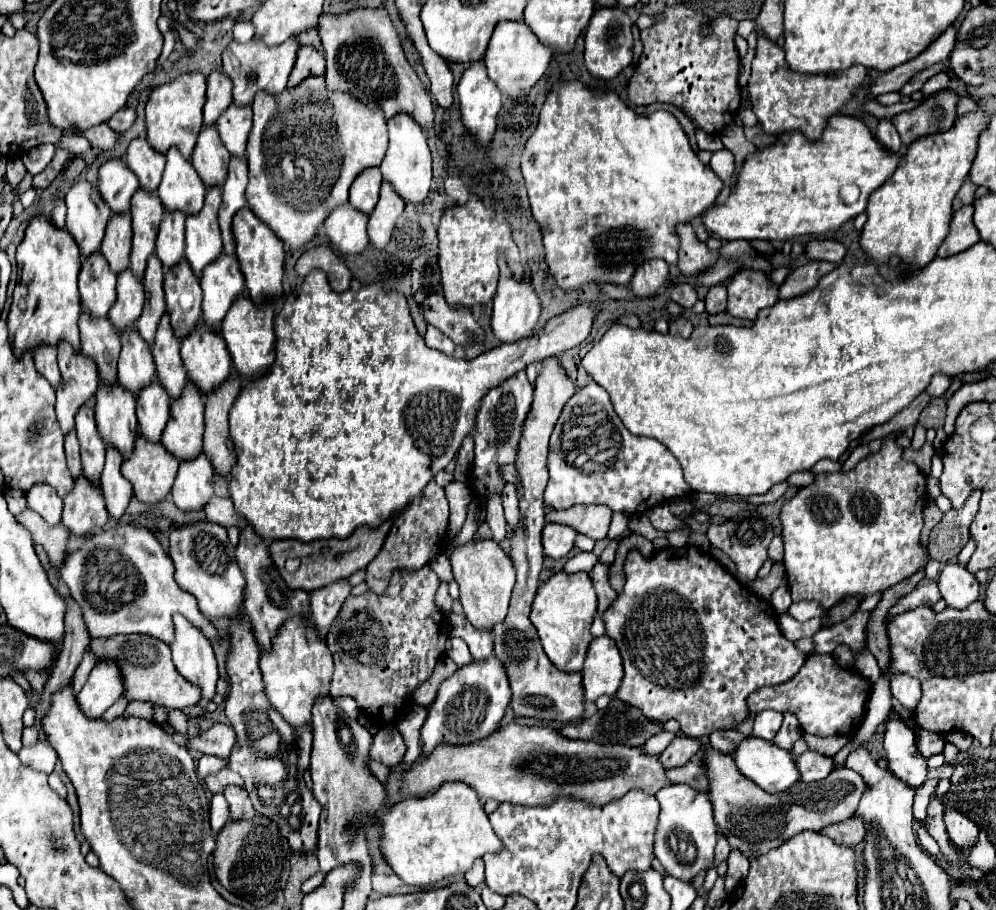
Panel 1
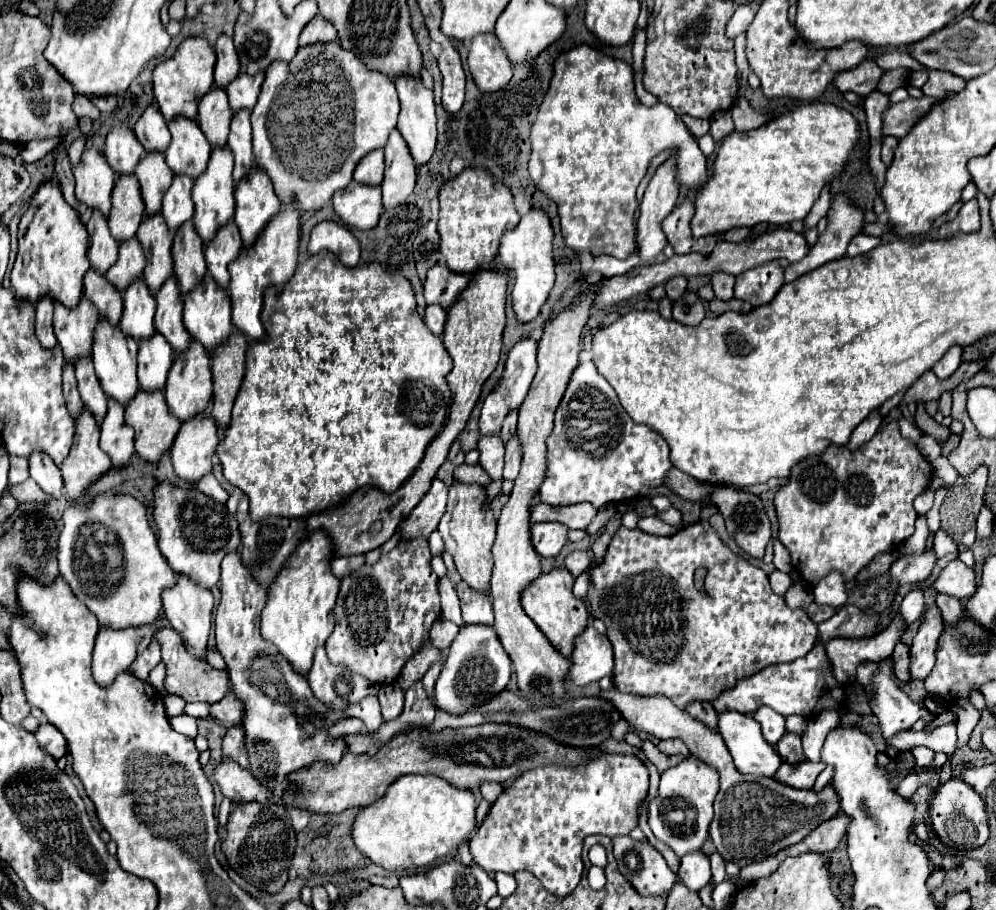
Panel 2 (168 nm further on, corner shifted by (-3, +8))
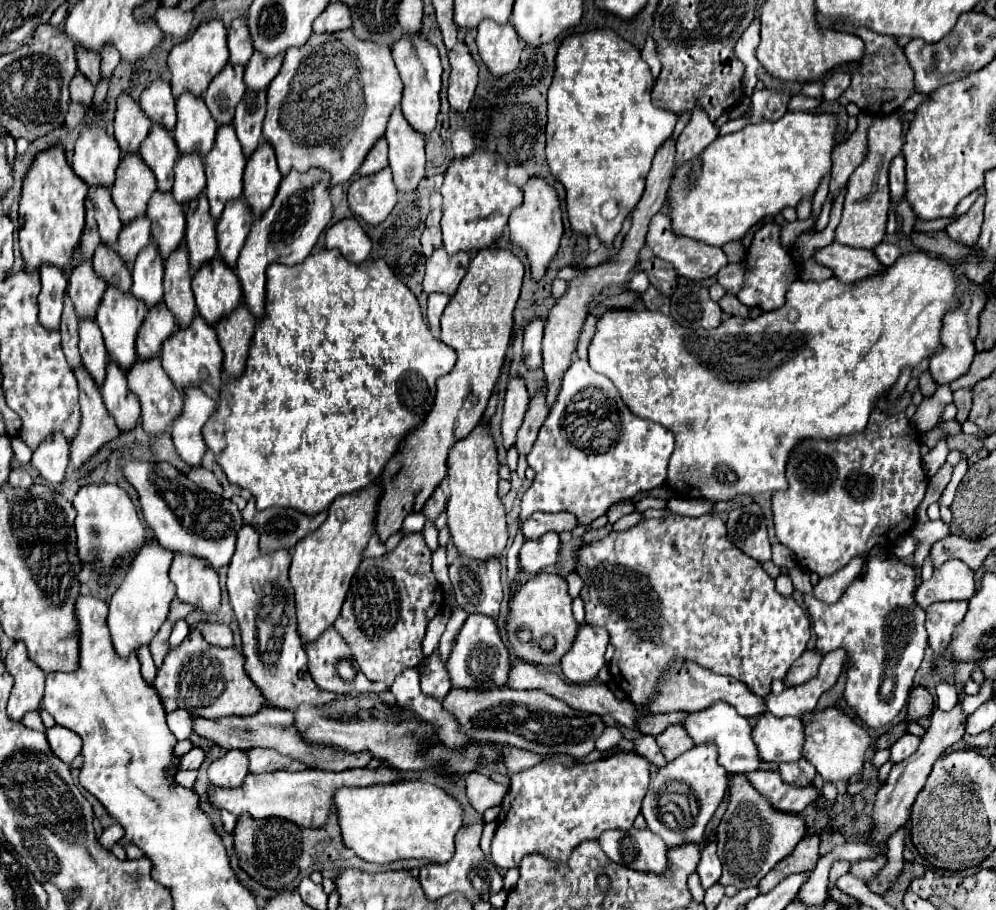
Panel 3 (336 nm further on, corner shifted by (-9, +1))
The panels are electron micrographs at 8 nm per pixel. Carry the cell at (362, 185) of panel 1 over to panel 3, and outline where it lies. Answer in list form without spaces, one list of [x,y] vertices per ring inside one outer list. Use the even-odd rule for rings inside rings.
[[[378,139],[376,145],[372,147],[372,151],[368,151],[362,167],[358,169],[360,175],[372,175],[380,169],[384,169],[384,165],[388,165],[388,145],[386,145],[386,139]]]

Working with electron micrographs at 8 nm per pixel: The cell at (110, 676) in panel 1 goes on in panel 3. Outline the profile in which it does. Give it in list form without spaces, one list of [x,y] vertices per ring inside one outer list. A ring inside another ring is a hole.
[[[154,537],[146,539],[146,543],[138,549],[136,557],[132,559],[132,565],[126,569],[124,579],[116,587],[110,599],[108,627],[118,655],[130,655],[132,651],[138,651],[144,643],[150,643],[160,625],[166,621],[170,601],[176,595],[176,587],[168,577],[172,557],[172,551],[160,547],[160,543]]]

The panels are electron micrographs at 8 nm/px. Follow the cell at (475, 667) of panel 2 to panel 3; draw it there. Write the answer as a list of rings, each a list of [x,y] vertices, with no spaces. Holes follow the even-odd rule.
[[[468,615],[464,621],[462,629],[458,631],[454,639],[454,647],[448,657],[448,671],[452,677],[454,687],[462,689],[478,689],[486,691],[492,687],[502,687],[508,679],[508,667],[510,667],[510,657],[508,649],[500,639],[496,621],[488,615]]]

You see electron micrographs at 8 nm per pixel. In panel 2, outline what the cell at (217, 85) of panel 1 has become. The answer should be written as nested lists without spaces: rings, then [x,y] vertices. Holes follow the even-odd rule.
[[[220,36],[214,50],[216,50],[214,86],[226,88],[238,76],[238,54],[234,52],[234,44],[232,44],[230,36]]]

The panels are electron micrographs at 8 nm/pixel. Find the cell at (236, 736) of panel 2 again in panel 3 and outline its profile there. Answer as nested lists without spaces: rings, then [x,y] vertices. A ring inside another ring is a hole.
[[[252,749],[252,751],[246,751],[246,755],[250,759],[252,773],[266,773],[266,771],[278,771],[278,769],[286,769],[286,771],[298,769],[300,771],[306,767],[304,763],[300,763],[296,759],[288,759],[272,749]]]

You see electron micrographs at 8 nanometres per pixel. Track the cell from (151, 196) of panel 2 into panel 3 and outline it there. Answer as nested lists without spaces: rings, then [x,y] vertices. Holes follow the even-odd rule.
[[[152,123],[148,137],[140,145],[140,155],[156,175],[158,189],[170,191],[174,181],[174,163],[180,155],[172,133],[164,125]]]

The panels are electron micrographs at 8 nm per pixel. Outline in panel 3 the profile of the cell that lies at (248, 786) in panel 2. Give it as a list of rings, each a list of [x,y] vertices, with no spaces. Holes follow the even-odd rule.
[[[226,751],[208,767],[208,779],[218,787],[238,787],[248,773],[248,757],[244,751]]]

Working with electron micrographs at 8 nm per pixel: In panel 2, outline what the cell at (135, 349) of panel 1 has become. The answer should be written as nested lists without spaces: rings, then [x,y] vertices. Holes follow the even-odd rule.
[[[142,280],[134,284],[134,288],[126,290],[124,296],[124,314],[120,320],[120,328],[126,336],[136,340],[138,344],[144,340],[150,340],[154,336],[154,312],[156,312],[156,300],[146,292],[146,286]]]

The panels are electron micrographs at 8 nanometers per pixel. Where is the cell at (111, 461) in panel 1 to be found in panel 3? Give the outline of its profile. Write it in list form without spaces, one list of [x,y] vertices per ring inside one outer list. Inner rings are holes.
[[[112,359],[106,363],[106,379],[100,387],[104,403],[110,411],[110,415],[116,419],[118,429],[134,429],[134,425],[140,419],[140,403],[136,395],[128,389],[126,373],[120,369],[120,365]]]

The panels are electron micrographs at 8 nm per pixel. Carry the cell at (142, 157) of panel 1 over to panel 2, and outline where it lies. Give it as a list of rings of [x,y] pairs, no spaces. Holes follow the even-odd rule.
[[[148,106],[134,126],[134,134],[146,152],[166,152],[170,144],[170,132],[162,114]]]

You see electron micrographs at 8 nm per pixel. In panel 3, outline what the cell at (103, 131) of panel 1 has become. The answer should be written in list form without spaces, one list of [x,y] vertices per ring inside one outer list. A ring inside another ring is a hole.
[[[76,71],[74,79],[70,81],[70,99],[90,105],[92,103],[92,95],[94,95],[92,81],[86,75],[82,75],[80,71]]]

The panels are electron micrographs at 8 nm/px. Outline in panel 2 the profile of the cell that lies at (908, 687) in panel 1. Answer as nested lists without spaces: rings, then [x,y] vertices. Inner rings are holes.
[[[932,606],[924,614],[924,622],[910,646],[910,680],[924,680],[934,666],[936,640],[942,632],[942,614]]]

